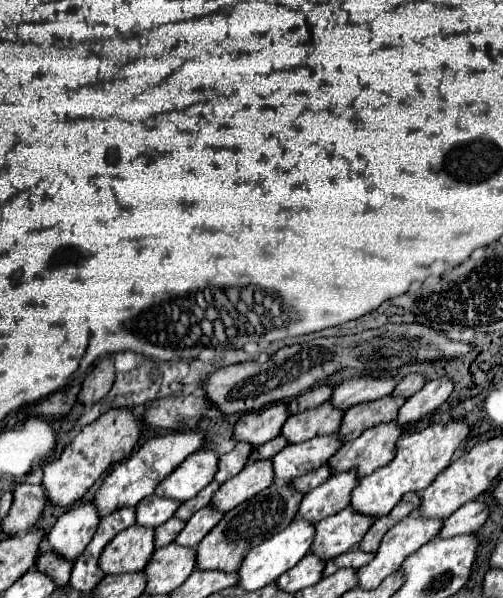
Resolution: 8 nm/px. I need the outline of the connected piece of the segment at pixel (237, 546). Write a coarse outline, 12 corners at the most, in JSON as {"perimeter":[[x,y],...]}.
{"perimeter":[[273,482],[197,546],[197,568],[237,572],[287,528],[303,492]]}

